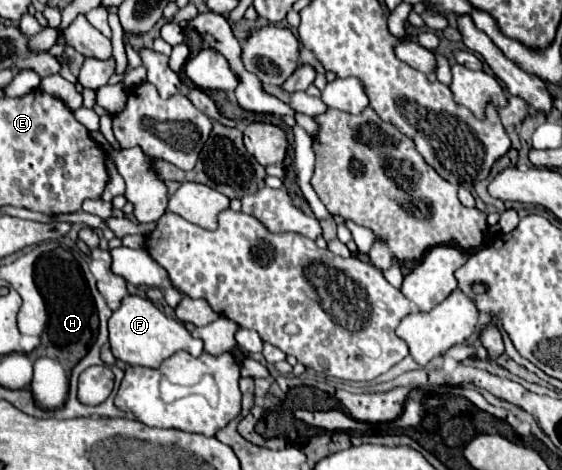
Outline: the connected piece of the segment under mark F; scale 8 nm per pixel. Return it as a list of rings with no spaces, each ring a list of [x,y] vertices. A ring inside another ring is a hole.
[[[127,295],[121,301],[121,307],[111,315],[109,319],[109,343],[111,351],[117,359],[129,363],[129,365],[141,365],[157,369],[167,357],[171,357],[177,351],[189,351],[193,357],[199,357],[203,353],[203,341],[195,339],[183,323],[165,317],[149,299],[143,299],[139,295]]]

